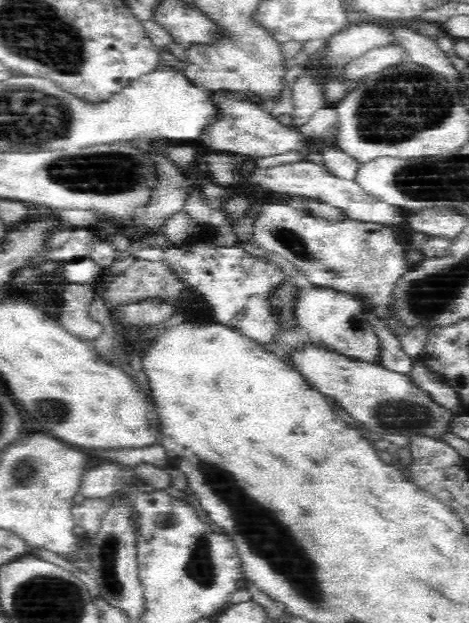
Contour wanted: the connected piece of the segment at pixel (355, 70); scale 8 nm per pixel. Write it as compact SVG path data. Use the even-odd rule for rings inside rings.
M390 42L369 49L358 60L348 65L347 76L356 81L370 73L378 73L387 67L399 64L409 58L406 48L398 42Z

